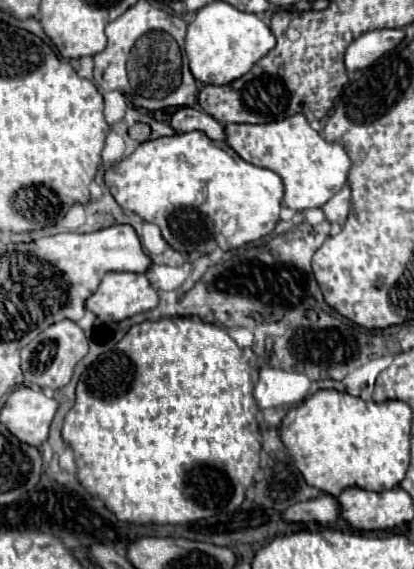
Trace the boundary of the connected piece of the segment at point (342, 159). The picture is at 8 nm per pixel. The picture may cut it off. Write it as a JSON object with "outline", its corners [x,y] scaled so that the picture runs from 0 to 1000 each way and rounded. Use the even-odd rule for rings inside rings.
{"outline":[[[710,200],[647,218],[551,218],[546,250],[594,285],[662,299],[686,320],[686,362],[715,373],[783,362],[836,323],[850,288],[836,264],[763,232],[734,200]]]}

